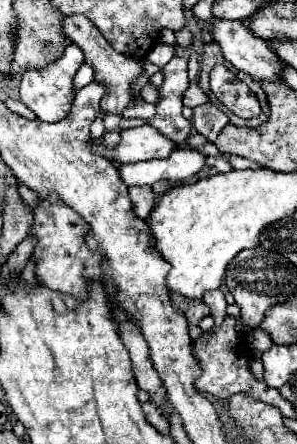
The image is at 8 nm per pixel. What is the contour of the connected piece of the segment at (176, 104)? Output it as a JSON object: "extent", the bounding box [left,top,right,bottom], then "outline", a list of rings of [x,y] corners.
{"extent":[148,57,192,141],"outline":[[[172,57],[170,63],[162,67],[162,75],[164,83],[158,89],[156,115],[148,119],[148,125],[170,139],[180,141],[186,139],[192,129],[192,123],[182,117],[182,95],[190,87],[188,61],[184,57]]]}

